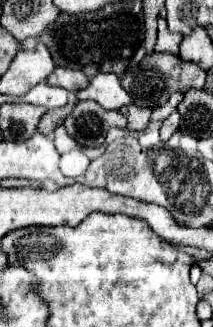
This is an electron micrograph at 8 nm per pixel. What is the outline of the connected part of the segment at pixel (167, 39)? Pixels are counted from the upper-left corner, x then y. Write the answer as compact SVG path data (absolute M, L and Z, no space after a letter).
M158 17L158 41L154 51L164 51L164 53L174 53L178 55L178 45L180 45L180 33L172 33L166 25L164 17Z

